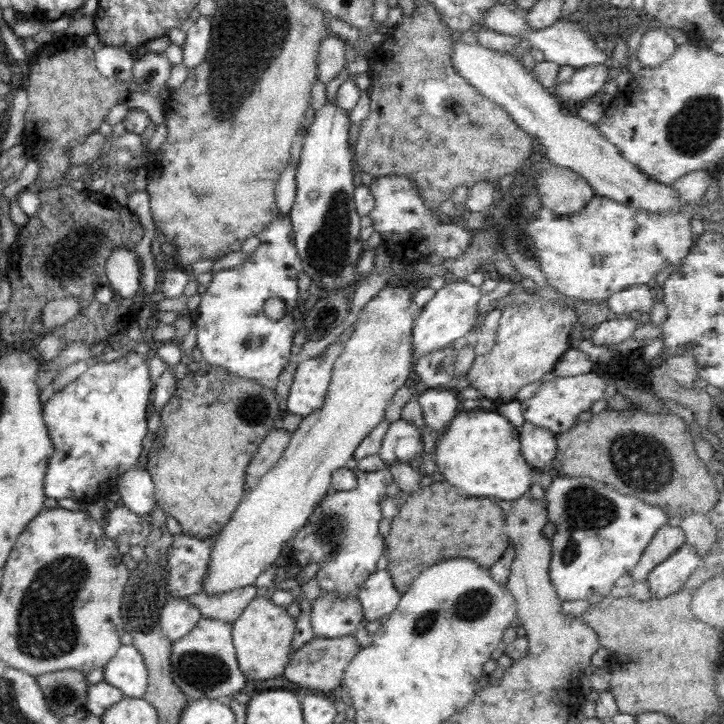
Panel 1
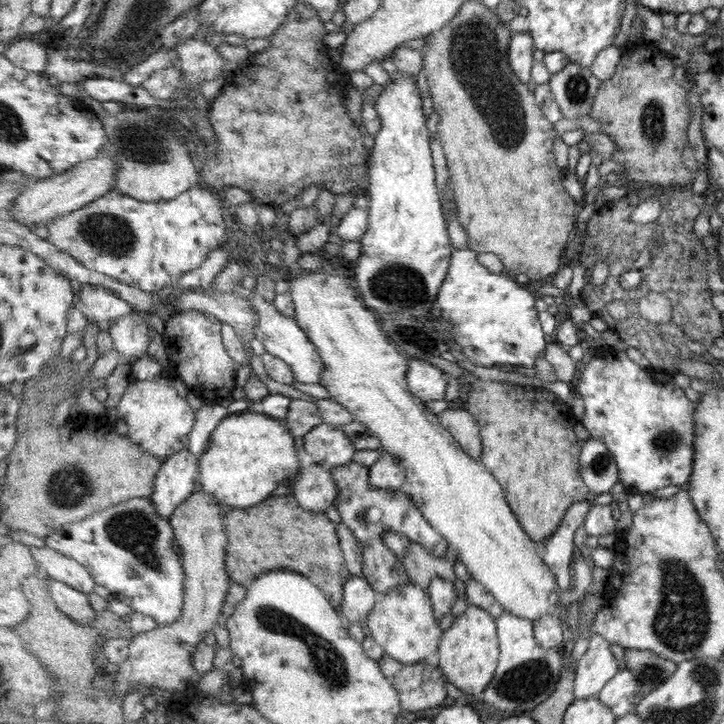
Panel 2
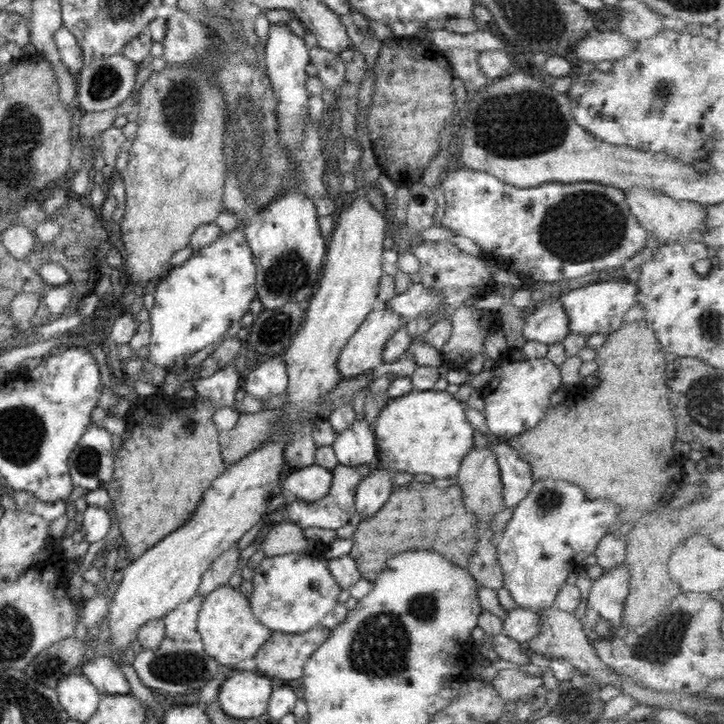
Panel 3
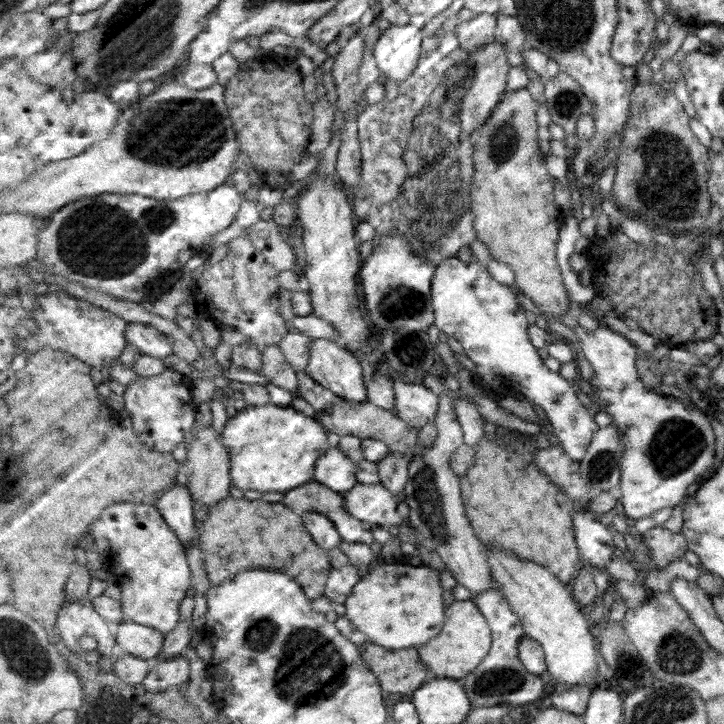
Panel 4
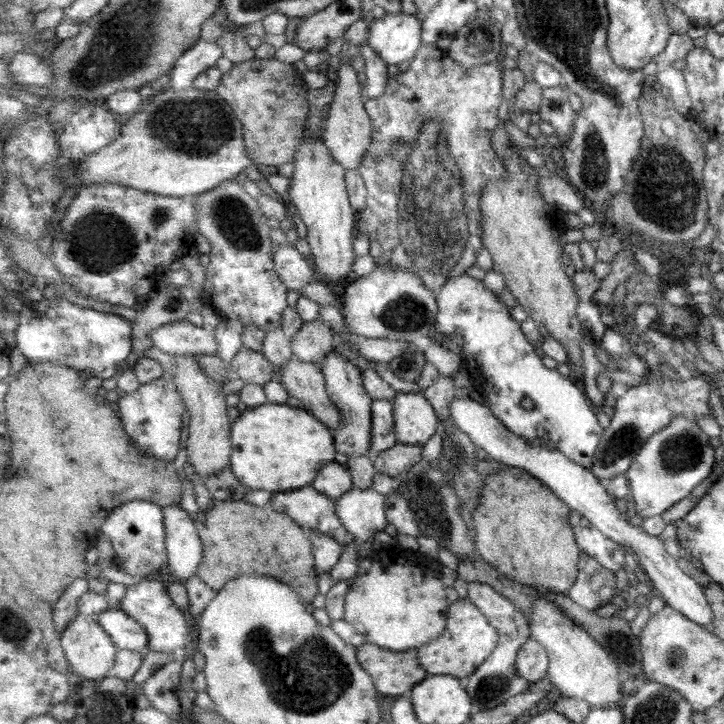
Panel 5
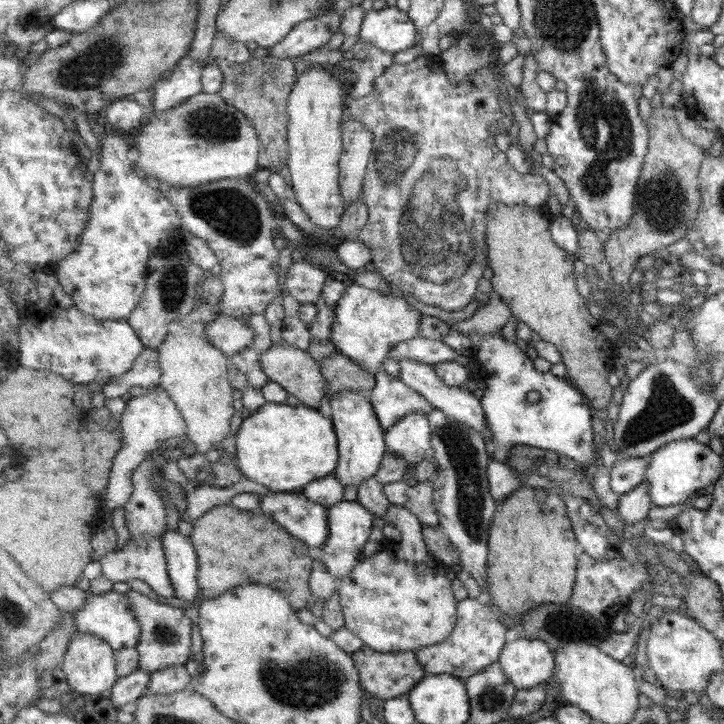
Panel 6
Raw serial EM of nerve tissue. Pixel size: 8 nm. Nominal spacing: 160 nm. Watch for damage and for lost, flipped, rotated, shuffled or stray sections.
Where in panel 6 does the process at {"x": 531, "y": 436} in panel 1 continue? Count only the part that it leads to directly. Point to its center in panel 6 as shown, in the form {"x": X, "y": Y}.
{"x": 181, "y": 552}

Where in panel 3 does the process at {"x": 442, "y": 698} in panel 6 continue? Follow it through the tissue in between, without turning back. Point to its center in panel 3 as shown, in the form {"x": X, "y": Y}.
{"x": 244, "y": 694}

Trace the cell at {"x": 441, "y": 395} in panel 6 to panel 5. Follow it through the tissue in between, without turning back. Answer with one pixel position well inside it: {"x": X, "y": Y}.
{"x": 583, "y": 491}

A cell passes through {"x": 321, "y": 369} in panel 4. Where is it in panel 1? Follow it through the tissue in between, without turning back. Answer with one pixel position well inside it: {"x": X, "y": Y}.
{"x": 450, "y": 314}

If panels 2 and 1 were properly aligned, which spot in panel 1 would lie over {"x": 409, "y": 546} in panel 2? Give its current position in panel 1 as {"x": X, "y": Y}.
{"x": 325, "y": 547}

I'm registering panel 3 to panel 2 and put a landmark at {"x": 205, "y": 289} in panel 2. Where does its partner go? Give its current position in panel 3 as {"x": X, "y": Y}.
{"x": 474, "y": 275}

